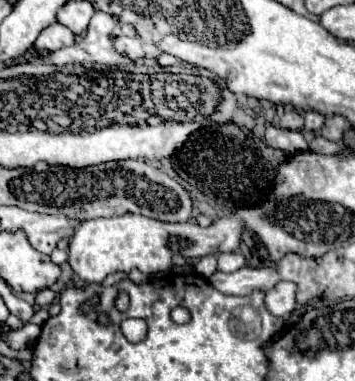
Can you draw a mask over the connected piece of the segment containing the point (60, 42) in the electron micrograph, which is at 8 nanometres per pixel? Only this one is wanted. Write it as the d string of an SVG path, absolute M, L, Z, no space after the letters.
M51 24L51 26L47 26L47 28L37 36L33 48L35 48L35 50L49 50L49 52L53 52L53 50L67 48L67 46L71 46L73 42L75 42L75 34L73 34L69 28L65 28L63 24Z

